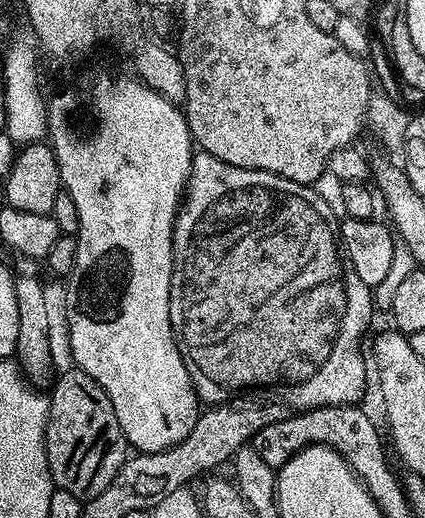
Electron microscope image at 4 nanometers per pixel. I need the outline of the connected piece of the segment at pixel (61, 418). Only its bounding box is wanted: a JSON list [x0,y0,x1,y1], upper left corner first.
[47,370,129,501]

